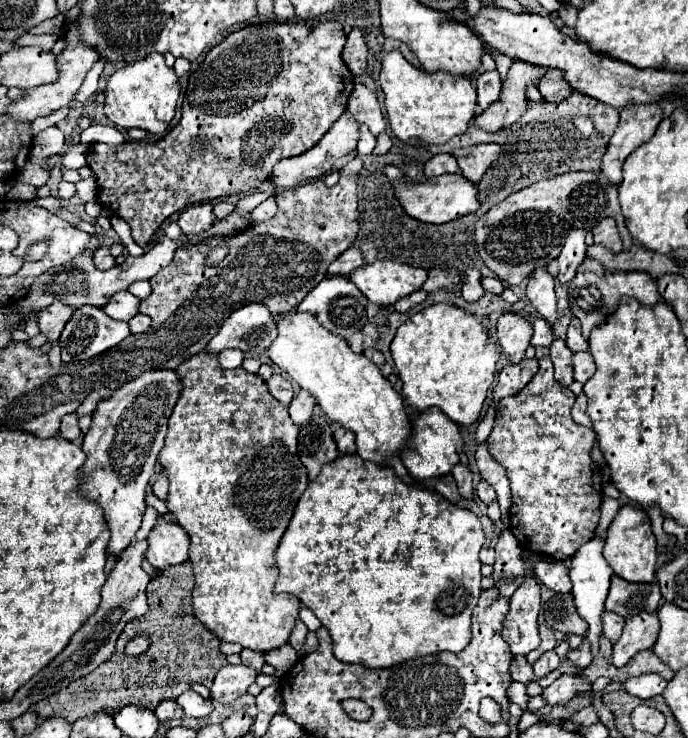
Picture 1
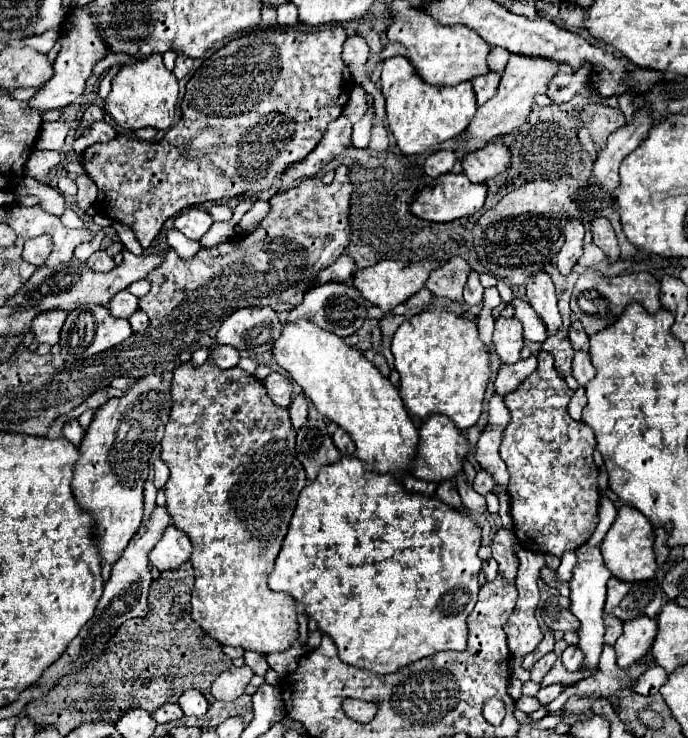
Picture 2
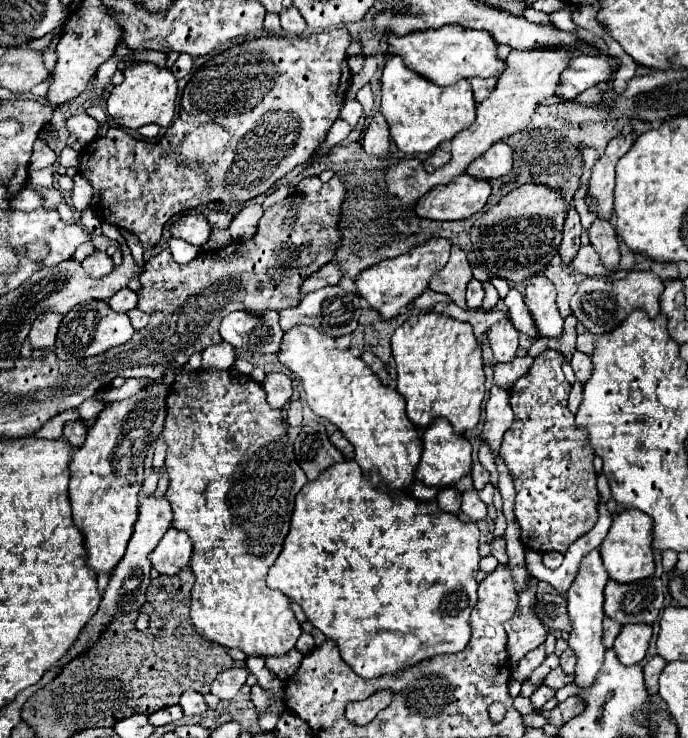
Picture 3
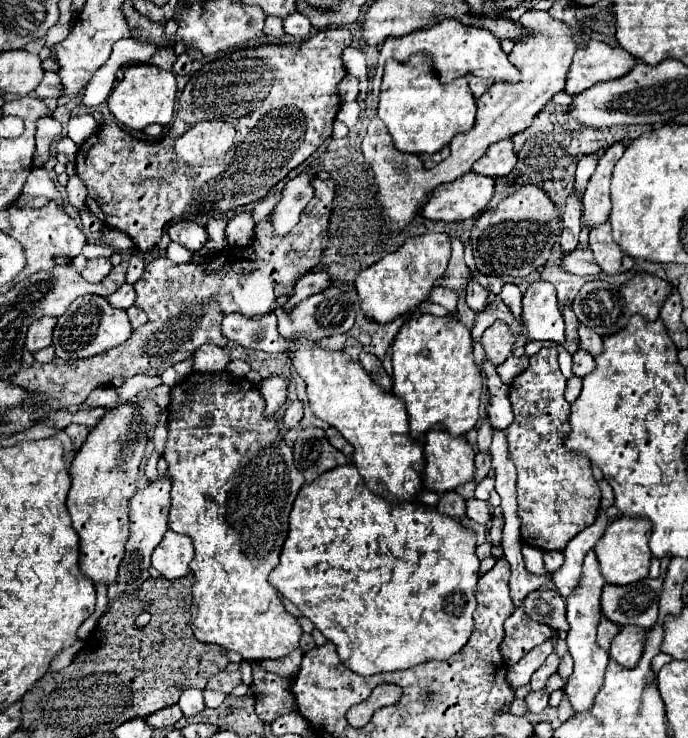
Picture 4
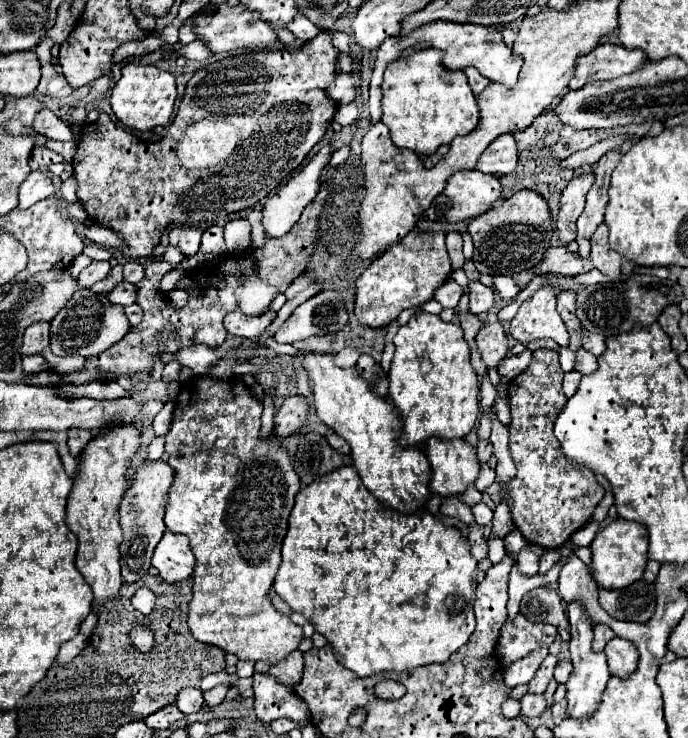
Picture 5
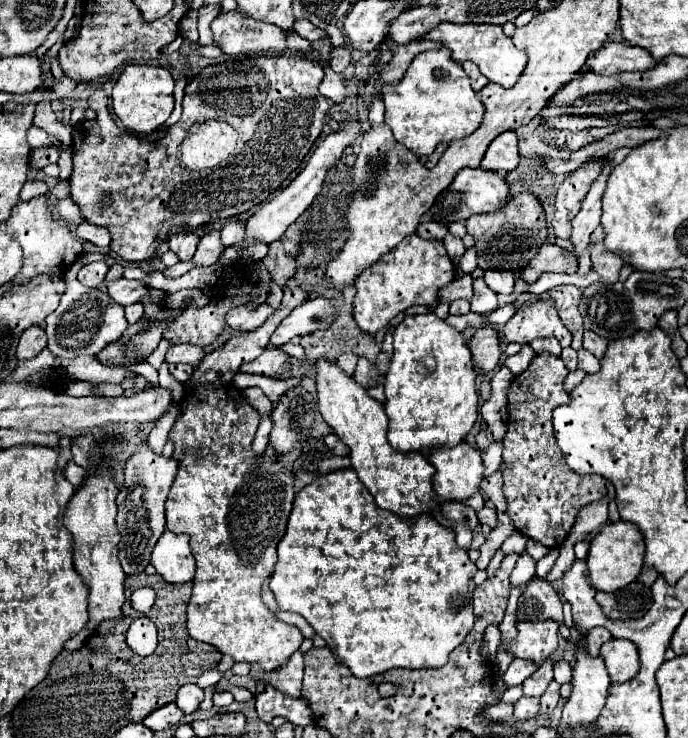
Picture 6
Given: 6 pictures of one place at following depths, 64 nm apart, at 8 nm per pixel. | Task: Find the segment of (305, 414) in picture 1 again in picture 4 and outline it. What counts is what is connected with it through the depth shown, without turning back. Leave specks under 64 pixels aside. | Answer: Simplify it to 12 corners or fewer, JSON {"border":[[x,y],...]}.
{"border":[[302,400],[290,402],[284,410],[282,424],[298,426],[304,416]]}

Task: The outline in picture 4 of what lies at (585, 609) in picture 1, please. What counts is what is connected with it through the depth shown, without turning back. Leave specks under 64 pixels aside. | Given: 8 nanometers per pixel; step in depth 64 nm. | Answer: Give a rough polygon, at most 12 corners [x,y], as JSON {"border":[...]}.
{"border":[[594,552],[566,598],[574,672],[564,692],[576,714],[592,708],[608,652],[596,644],[604,578]]}

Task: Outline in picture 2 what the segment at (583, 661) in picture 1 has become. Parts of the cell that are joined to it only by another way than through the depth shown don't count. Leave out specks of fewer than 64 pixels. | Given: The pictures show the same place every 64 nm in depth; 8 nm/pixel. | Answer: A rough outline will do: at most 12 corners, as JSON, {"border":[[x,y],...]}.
{"border":[[568,646],[560,660],[568,672],[580,670],[582,652]]}

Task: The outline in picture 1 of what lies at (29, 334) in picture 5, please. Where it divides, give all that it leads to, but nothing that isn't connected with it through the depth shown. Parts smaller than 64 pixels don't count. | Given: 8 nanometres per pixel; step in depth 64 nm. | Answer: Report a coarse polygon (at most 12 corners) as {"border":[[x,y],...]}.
{"border":[[54,302],[38,312],[38,328],[58,342],[74,308]]}

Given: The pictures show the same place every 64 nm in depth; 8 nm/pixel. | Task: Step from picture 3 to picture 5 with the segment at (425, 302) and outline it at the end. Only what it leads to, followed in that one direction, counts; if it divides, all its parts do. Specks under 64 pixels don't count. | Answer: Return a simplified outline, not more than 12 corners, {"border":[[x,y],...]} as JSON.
{"border":[[454,280],[436,290],[434,300],[444,308],[454,308],[468,288]]}

